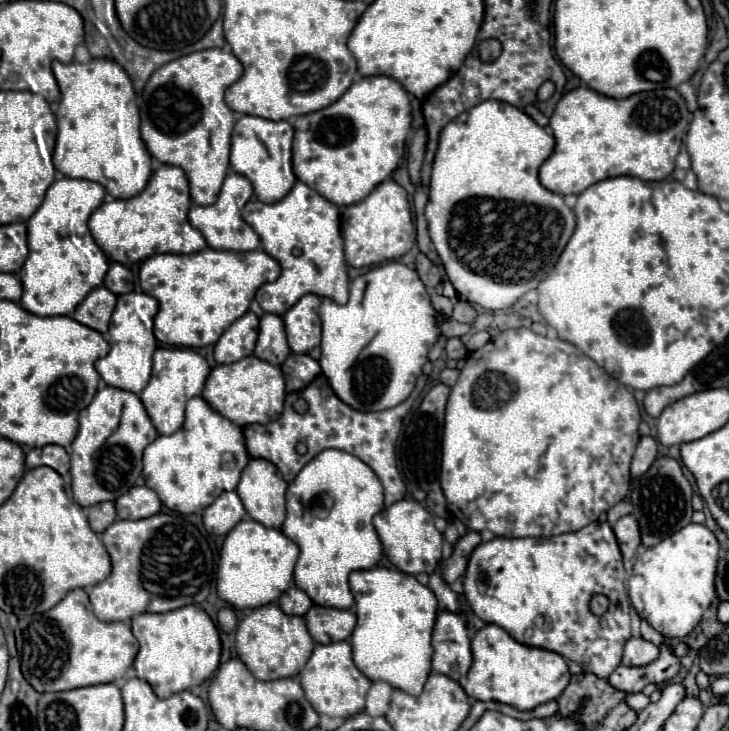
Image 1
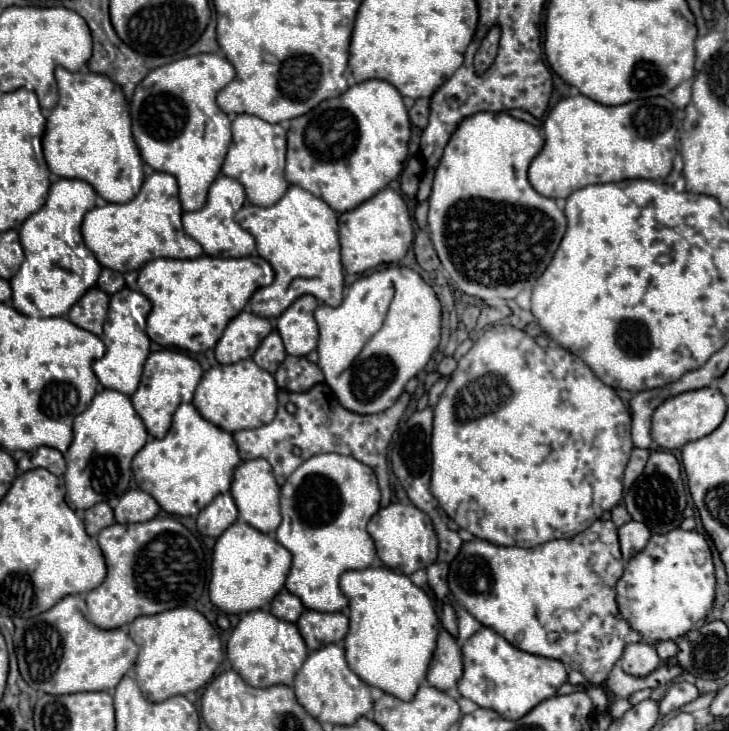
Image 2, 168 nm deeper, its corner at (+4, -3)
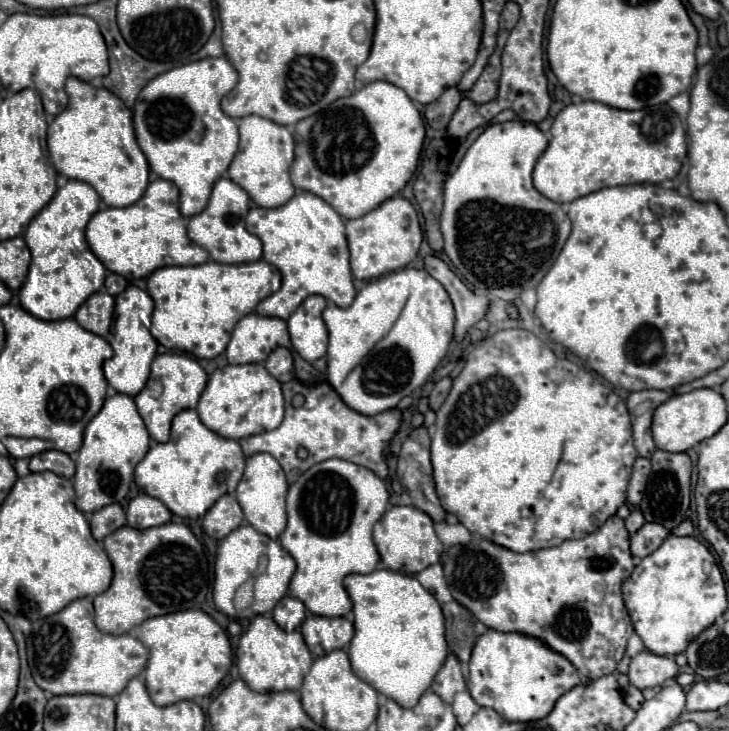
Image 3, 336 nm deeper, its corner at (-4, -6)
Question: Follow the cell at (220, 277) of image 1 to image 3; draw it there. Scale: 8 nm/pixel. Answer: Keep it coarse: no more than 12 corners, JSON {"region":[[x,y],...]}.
{"region":[[264,259],[162,267],[150,333],[214,359],[278,289]]}

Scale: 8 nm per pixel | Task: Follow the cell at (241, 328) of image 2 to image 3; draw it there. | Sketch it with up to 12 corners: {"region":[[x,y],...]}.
{"region":[[250,313],[234,327],[232,365],[292,347],[286,321]]}

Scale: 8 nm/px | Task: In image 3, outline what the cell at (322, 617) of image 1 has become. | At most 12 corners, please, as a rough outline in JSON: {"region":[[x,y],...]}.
{"region":[[308,615],[300,633],[314,657],[354,637],[346,617]]}

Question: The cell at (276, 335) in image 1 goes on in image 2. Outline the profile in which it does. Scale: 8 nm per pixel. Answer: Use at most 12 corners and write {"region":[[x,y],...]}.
{"region":[[276,330],[262,340],[252,360],[270,374],[286,358]]}

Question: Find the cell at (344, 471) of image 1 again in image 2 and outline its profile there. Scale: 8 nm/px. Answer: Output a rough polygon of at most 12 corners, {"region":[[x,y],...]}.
{"region":[[316,454],[280,492],[286,588],[344,610],[342,572],[376,558],[376,474]]}

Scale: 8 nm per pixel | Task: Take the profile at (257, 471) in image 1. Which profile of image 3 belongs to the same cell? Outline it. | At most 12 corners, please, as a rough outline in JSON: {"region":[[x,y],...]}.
{"region":[[270,453],[246,459],[238,499],[246,523],[278,539],[286,475]]}

